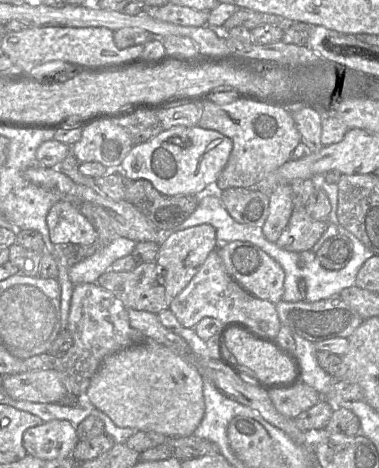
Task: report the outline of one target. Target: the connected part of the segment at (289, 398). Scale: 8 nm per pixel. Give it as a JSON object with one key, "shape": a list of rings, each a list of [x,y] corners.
{"shape":[[[303,382],[292,388],[272,390],[269,397],[276,410],[289,418],[308,410],[322,398],[319,392]]]}

